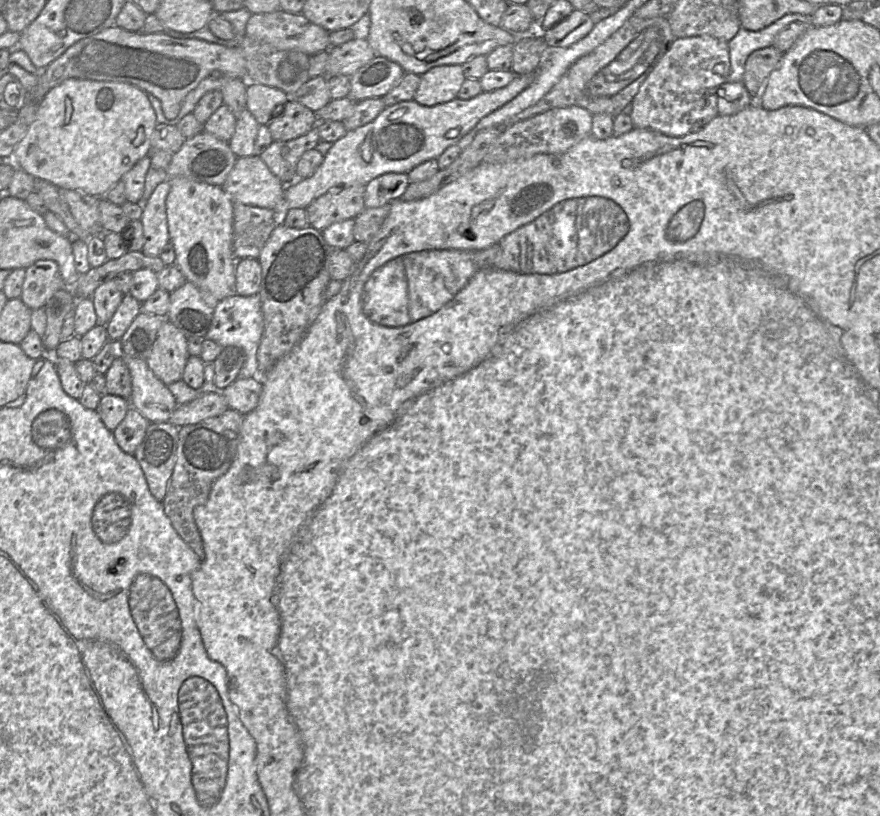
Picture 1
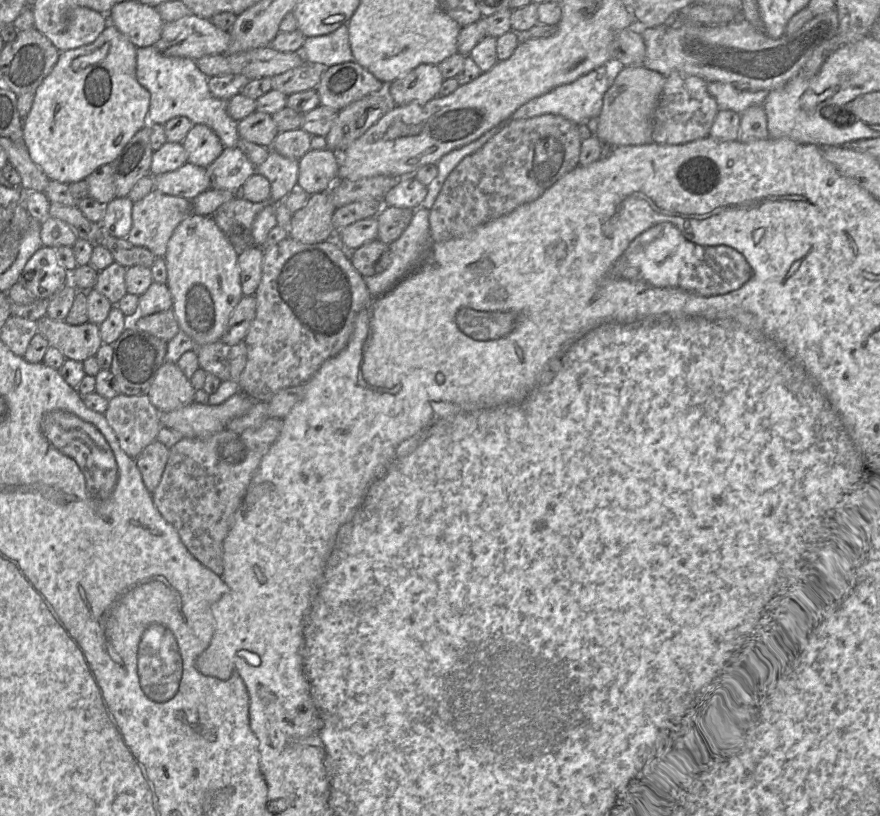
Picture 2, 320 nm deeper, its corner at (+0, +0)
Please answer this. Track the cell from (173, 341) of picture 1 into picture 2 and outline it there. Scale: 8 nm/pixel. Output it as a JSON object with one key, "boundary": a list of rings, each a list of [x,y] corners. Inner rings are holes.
{"boundary":[[[165,361],[155,375],[148,396],[159,412],[168,412],[193,403],[195,391],[177,363]]]}

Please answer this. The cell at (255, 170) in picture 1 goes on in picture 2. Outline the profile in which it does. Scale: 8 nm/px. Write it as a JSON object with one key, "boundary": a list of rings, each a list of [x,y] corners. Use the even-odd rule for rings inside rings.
{"boundary":[[[185,163],[177,170],[153,177],[154,189],[167,194],[193,200],[200,193],[211,188],[206,168]]]}

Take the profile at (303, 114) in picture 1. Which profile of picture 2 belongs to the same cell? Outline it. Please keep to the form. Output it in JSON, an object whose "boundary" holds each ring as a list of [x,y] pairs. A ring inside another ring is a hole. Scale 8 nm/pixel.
{"boundary":[[[258,111],[240,120],[237,131],[240,138],[266,148],[270,148],[279,133],[272,115]]]}

